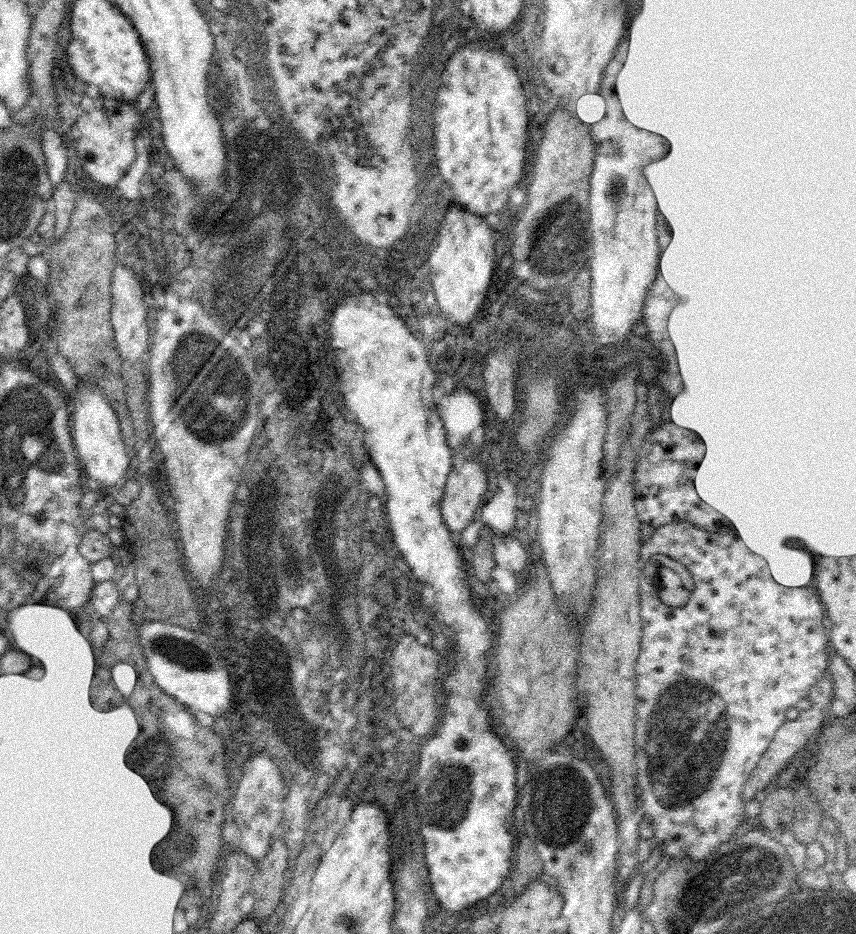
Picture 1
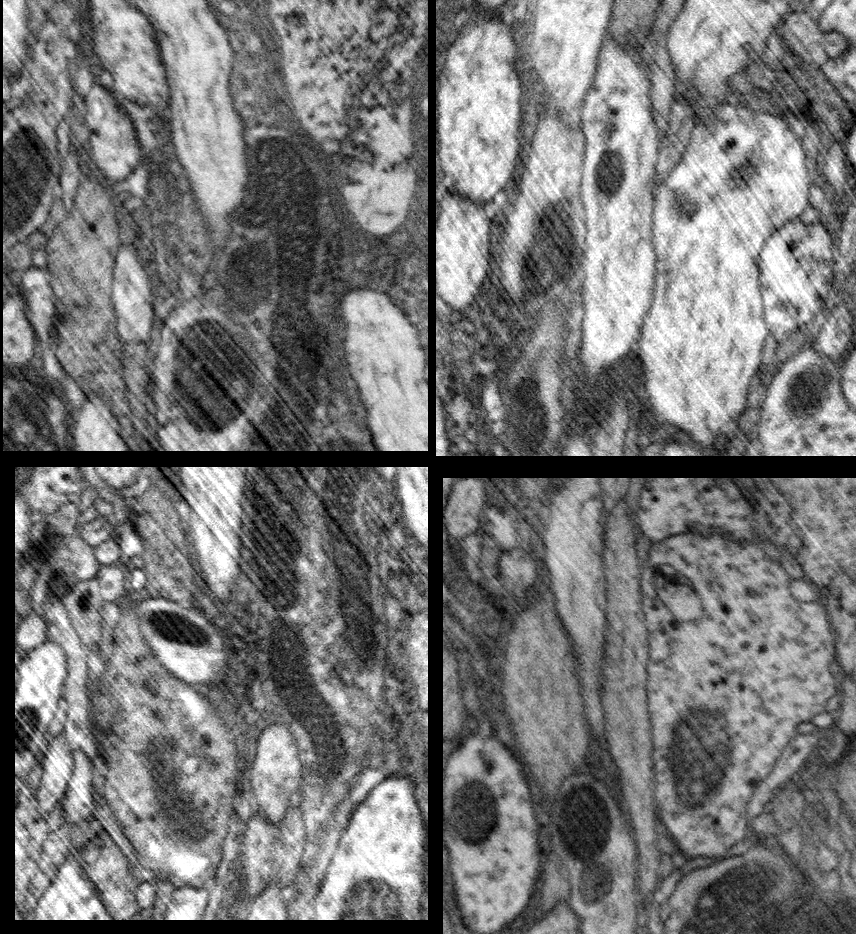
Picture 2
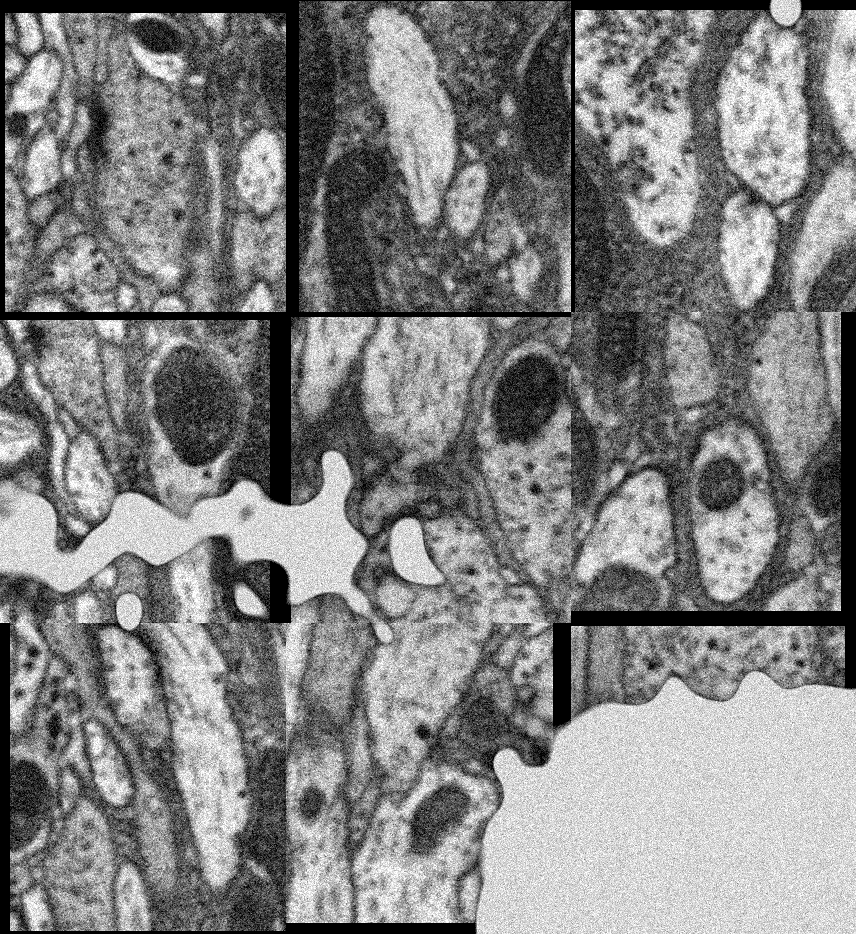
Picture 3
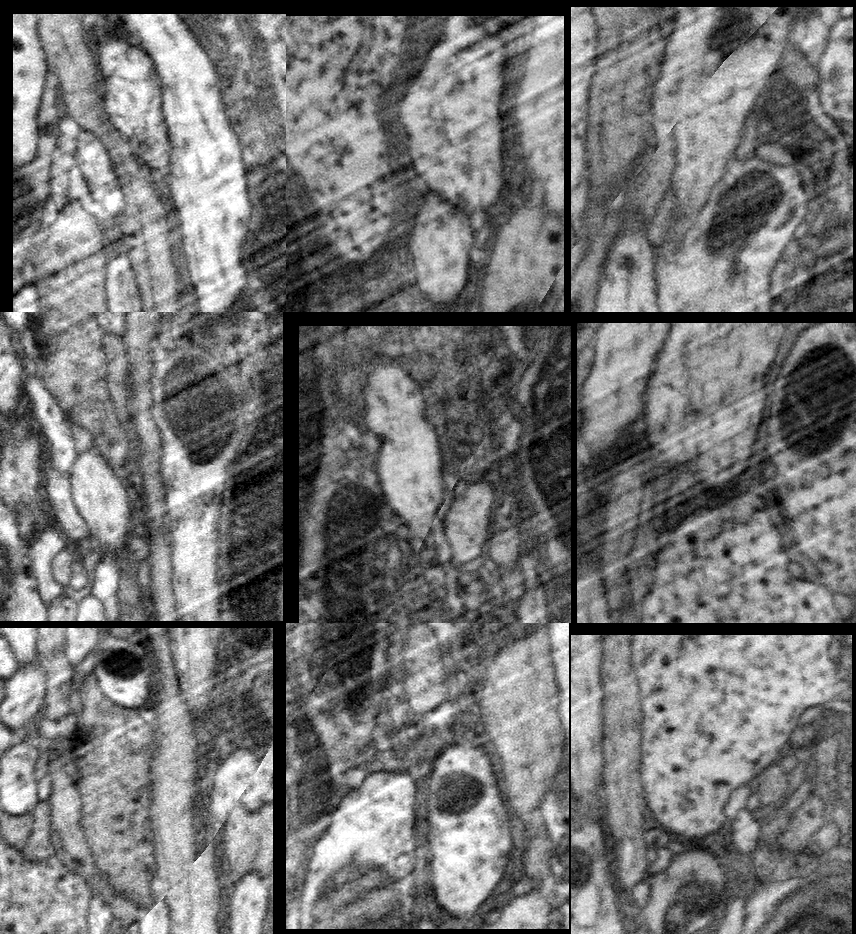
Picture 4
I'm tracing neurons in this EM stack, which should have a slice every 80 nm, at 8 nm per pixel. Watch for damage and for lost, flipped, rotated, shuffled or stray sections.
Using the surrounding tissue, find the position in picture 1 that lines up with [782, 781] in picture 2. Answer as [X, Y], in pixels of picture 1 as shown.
[772, 770]

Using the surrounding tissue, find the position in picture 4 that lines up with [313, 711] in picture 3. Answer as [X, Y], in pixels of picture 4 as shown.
[604, 118]

